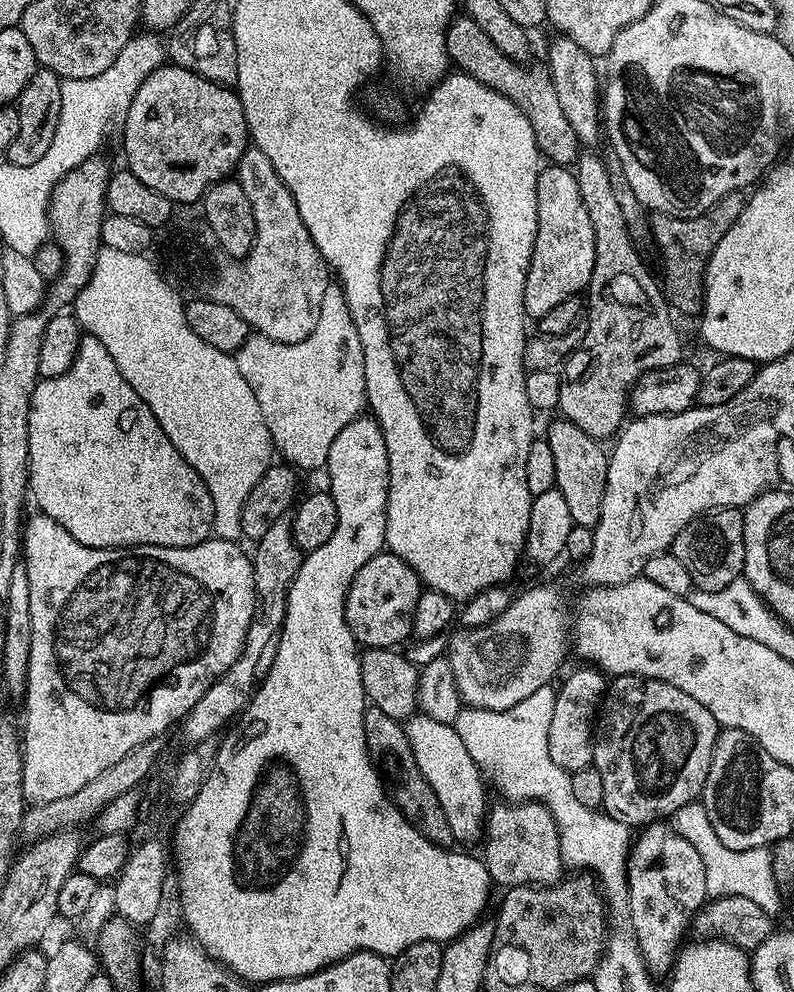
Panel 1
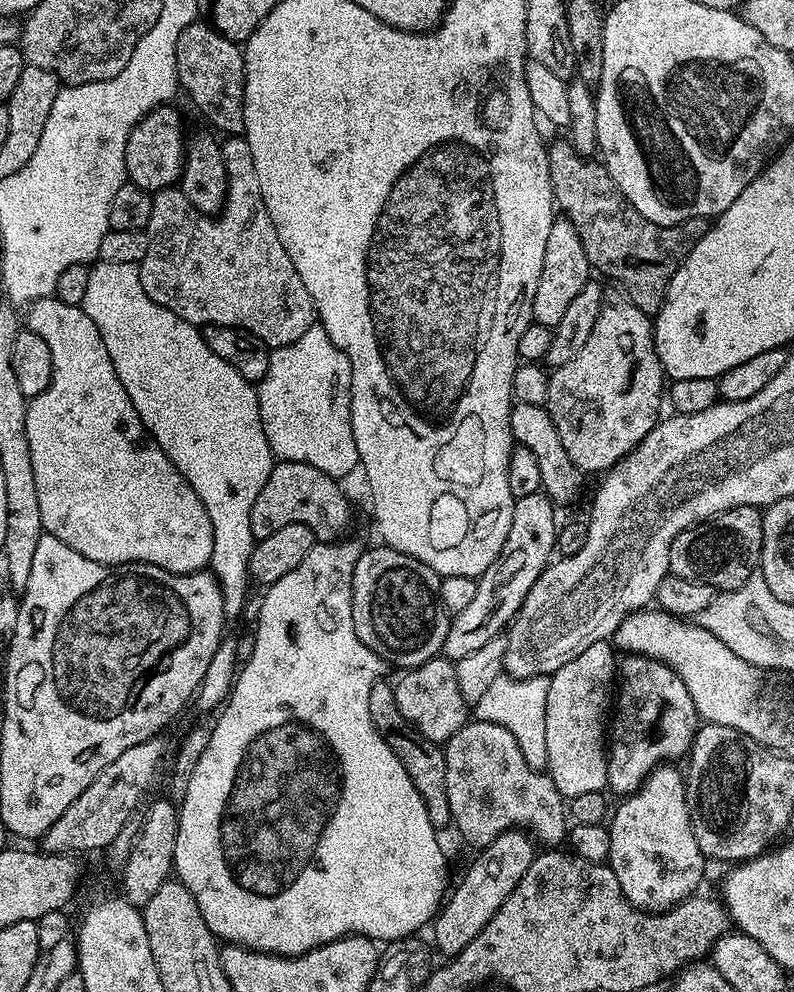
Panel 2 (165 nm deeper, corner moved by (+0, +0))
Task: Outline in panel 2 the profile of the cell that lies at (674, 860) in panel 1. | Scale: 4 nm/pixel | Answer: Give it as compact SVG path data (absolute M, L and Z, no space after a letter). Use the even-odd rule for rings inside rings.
M671 763L662 764L645 778L642 786L632 795L623 797L619 801L620 805L615 805L614 811L610 816L610 823L607 825L608 833L610 834L610 850L608 851L607 865L614 870L614 874L618 878L618 886L622 890L622 894L636 908L640 908L644 912L667 912L669 908L673 908L675 904L681 904L683 900L688 899L697 891L696 888L700 883L705 883L704 866L706 858L702 854L702 850L698 846L698 838L694 838L694 830L690 822L690 814L688 813L688 803L686 802L686 790L684 789L684 776Z

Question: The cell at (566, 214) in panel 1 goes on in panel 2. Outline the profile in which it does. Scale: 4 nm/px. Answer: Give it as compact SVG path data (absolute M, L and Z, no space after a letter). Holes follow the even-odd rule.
M567 218L553 219L550 226L550 238L546 238L546 258L542 258L542 274L538 278L538 290L534 290L532 318L535 323L555 330L558 322L562 322L570 302L578 298L582 286L590 283L590 265L586 258L586 250L582 250L582 238L578 238L578 230Z

